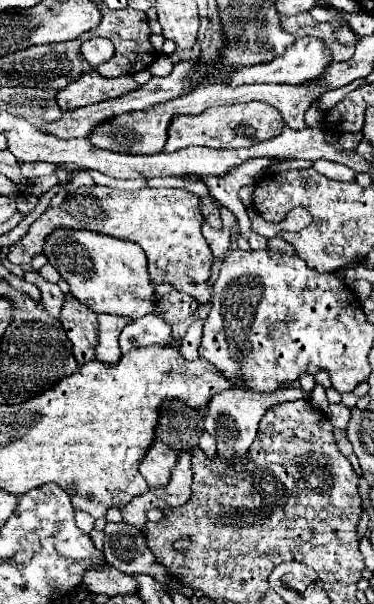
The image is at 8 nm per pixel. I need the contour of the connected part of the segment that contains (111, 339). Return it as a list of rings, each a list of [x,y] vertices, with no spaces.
[[[106,313],[98,315],[98,347],[96,347],[98,361],[118,363],[118,359],[120,359],[118,337],[120,337],[120,331],[128,323],[130,323],[128,317],[112,317]]]

